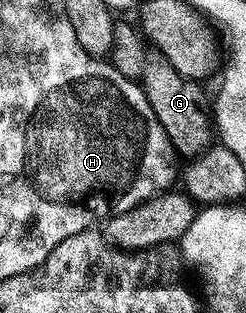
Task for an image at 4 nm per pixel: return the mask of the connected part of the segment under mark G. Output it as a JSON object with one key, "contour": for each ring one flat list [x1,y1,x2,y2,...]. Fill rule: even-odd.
{"contour":[[153,49,148,52,139,82,164,132,182,143,181,151,185,157,196,157,210,146,211,103,205,100,205,91,201,88,204,86,198,80,185,79,175,69,175,65,171,65,171,61]]}

